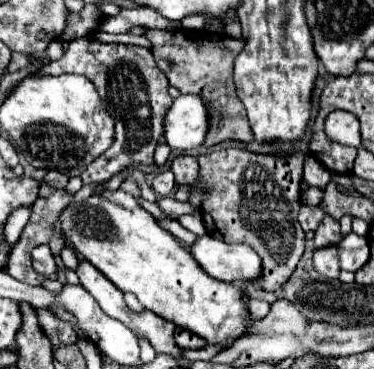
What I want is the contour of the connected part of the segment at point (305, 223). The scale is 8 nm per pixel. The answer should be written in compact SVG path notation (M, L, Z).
M303 205L301 211L299 211L299 223L301 223L303 231L315 231L319 221L323 219L323 215L325 213L319 207L305 207Z

